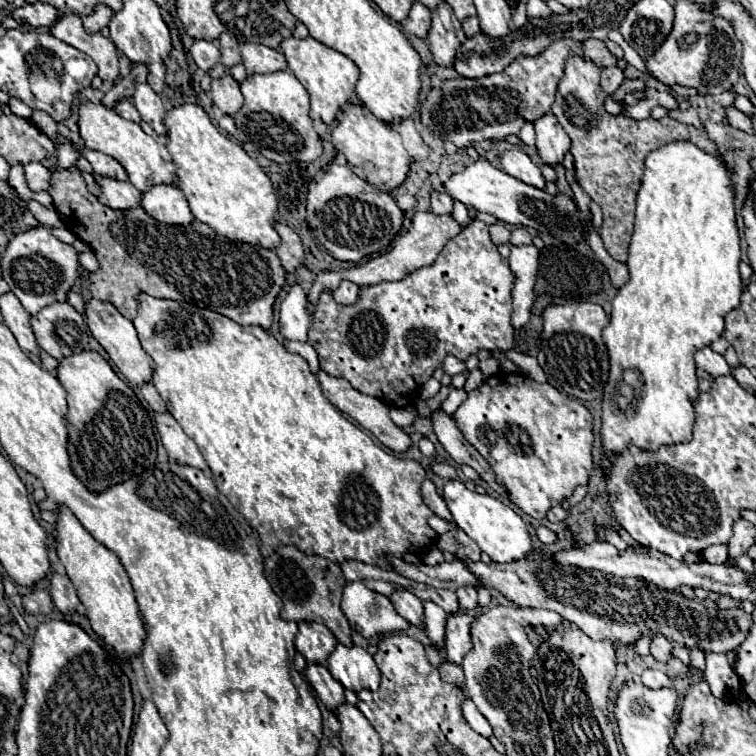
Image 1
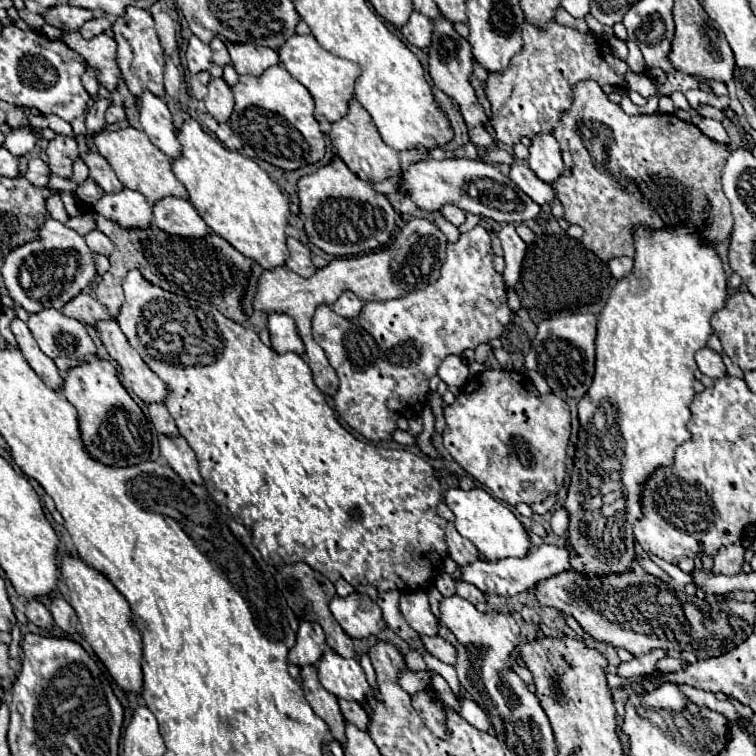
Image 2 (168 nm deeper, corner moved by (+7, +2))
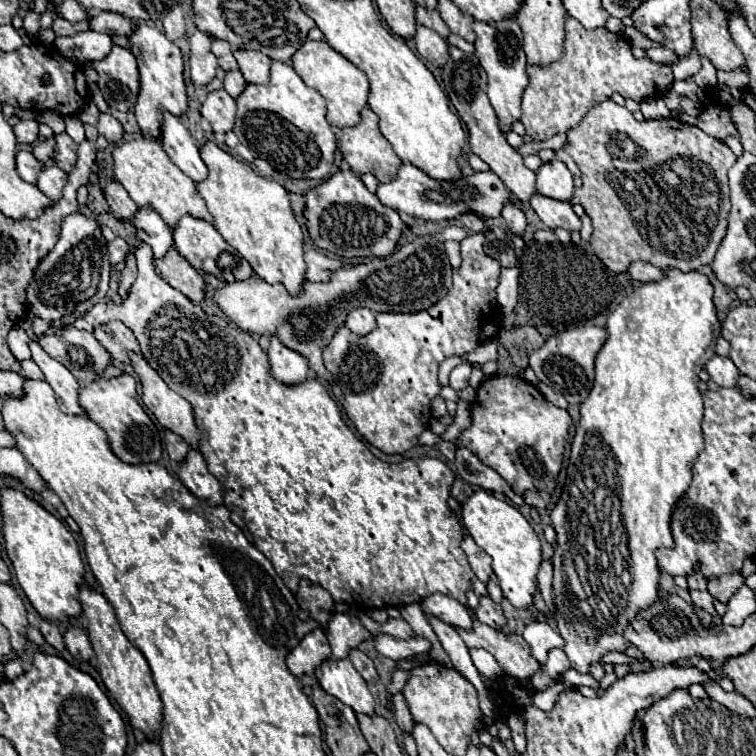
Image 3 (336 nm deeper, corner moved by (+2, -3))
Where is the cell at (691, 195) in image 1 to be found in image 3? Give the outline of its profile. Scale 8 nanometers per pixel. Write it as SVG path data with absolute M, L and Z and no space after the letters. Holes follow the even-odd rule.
M662 268L664 278L656 280L656 282L646 282L640 288L636 288L630 296L626 296L620 306L608 316L608 340L604 342L604 346L600 348L598 356L596 356L596 380L594 386L588 394L588 398L580 404L580 422L576 428L576 436L574 436L574 444L572 444L572 452L570 452L570 466L568 466L568 482L562 488L562 496L556 504L556 508L550 512L554 530L558 534L558 544L554 550L554 592L556 592L556 622L558 622L558 632L564 638L566 646L564 652L568 654L574 670L578 670L580 674L588 672L588 666L598 662L602 654L606 652L624 652L628 642L624 642L622 638L622 630L624 626L628 626L628 622L634 618L634 614L638 610L648 608L652 602L656 602L658 598L658 564L654 558L654 550L662 548L662 546L672 546L672 532L668 526L668 518L672 514L672 506L674 502L680 498L680 494L688 488L690 478L690 466L694 462L694 458L700 454L700 450L704 450L704 438L702 438L702 418L704 418L704 406L702 406L702 394L698 392L698 372L704 368L704 364L716 354L716 340L720 336L720 320L716 314L716 306L714 306L714 286L710 282L710 278L698 270L692 272L682 272L678 268ZM568 568L576 570L578 580L582 584L586 602L590 606L590 612L572 612L580 598L572 592L570 588L570 576L568 576Z

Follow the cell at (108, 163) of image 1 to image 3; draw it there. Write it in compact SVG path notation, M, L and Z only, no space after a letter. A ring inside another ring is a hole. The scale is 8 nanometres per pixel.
M108 180L108 182L106 182L106 186L104 186L104 196L106 196L106 200L108 200L110 208L112 208L112 214L114 214L116 218L130 220L132 214L134 214L136 208L138 208L118 180Z

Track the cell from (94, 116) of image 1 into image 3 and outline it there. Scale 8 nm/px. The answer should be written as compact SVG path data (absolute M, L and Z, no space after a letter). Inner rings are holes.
M134 138L130 142L122 142L112 152L114 160L114 174L118 182L126 188L130 198L138 206L148 206L156 210L168 226L176 226L180 216L192 214L196 218L212 222L212 216L208 214L204 200L196 194L196 184L190 180L176 164L170 162L168 154L162 150L162 146L154 138Z

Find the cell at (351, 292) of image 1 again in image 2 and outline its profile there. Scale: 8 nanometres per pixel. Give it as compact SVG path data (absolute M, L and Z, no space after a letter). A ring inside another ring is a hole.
M345 291L333 305L333 311L345 319L351 319L351 317L357 317L363 309L363 301L351 293L351 291Z

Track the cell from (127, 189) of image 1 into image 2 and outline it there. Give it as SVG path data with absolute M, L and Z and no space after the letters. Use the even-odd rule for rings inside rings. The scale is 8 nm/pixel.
M131 189L105 195L95 205L95 211L123 229L149 229L153 221L153 211L147 199Z

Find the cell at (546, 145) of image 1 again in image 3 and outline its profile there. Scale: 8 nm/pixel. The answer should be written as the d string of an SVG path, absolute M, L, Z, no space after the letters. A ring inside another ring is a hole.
M558 158L544 162L536 172L536 190L556 200L570 200L574 194L574 182L568 166Z

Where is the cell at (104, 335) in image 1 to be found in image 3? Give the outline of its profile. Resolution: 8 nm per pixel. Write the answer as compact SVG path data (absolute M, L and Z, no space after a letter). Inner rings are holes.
M128 352L128 358L132 362L134 372L140 376L142 402L146 404L146 408L158 418L158 422L164 428L180 434L192 448L198 448L200 434L194 426L194 414L190 402L180 394L172 392L140 354Z

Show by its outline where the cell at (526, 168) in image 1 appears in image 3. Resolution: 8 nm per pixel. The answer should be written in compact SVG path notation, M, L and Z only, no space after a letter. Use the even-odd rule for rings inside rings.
M534 194L530 196L530 206L534 208L534 212L540 216L540 220L548 228L562 226L566 230L580 230L580 220L568 202L554 200L542 194Z

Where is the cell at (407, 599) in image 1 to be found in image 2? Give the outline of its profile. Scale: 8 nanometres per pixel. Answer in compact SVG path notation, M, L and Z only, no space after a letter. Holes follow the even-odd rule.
M425 591L401 593L401 613L417 633L429 637L439 633L439 619L431 613L429 597Z

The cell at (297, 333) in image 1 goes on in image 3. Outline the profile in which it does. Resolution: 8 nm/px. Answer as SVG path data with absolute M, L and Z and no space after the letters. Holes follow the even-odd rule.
M276 334L272 336L272 344L268 348L268 358L270 358L272 374L278 382L298 384L310 376L308 360L302 354L298 354L296 350L290 350L288 346L284 346Z

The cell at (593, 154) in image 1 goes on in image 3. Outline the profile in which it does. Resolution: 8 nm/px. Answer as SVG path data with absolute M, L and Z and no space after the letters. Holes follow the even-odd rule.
M610 98L592 106L586 116L582 118L582 122L568 130L566 132L566 144L562 146L564 152L568 152L574 162L578 164L580 172L582 172L582 186L574 190L574 196L570 198L570 204L580 204L584 208L584 212L588 214L588 218L592 220L592 226L594 226L594 232L592 232L592 238L590 238L590 246L592 246L592 252L612 270L612 272L626 272L628 264L634 262L634 260L642 260L642 262L650 262L658 268L662 266L676 266L680 270L696 270L696 268L702 268L706 264L710 264L716 256L716 250L720 246L720 242L724 240L724 234L726 234L726 228L728 228L728 212L730 212L730 190L728 190L728 170L734 166L736 162L736 156L732 154L732 150L704 134L698 126L690 126L690 124L682 124L678 118L660 118L660 120L644 120L644 122L636 122L632 112L628 112L624 106L618 106L616 102L612 102Z

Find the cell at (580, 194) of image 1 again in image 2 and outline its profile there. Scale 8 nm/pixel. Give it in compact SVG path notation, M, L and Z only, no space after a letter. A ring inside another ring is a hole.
M617 257L617 259L611 259L609 261L609 269L611 269L611 275L615 279L623 279L631 273L633 269L633 259L631 257Z

